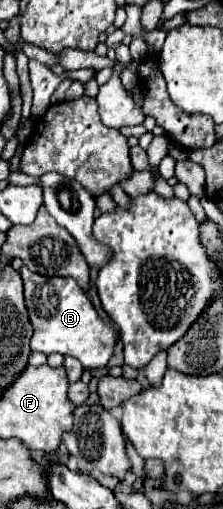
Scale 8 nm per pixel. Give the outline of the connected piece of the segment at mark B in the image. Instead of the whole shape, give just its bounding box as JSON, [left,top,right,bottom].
[20,266,116,370]

